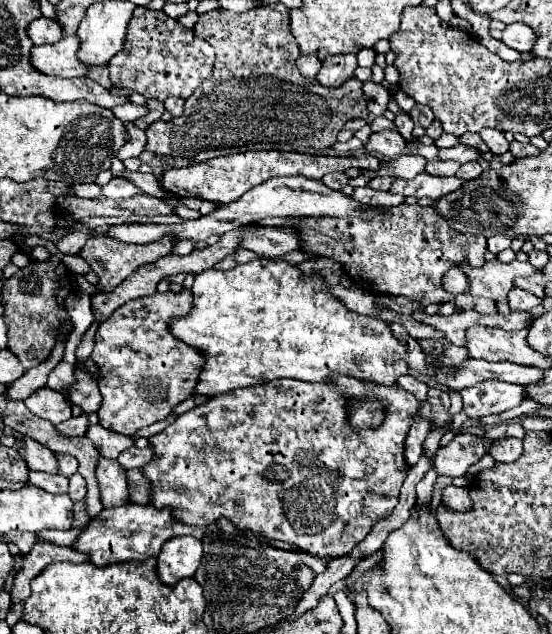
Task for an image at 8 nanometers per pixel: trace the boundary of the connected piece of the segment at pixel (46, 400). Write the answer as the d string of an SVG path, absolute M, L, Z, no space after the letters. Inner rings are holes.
M42 387L42 389L34 391L24 403L34 415L38 415L40 419L46 419L54 425L72 417L68 399L50 387Z

